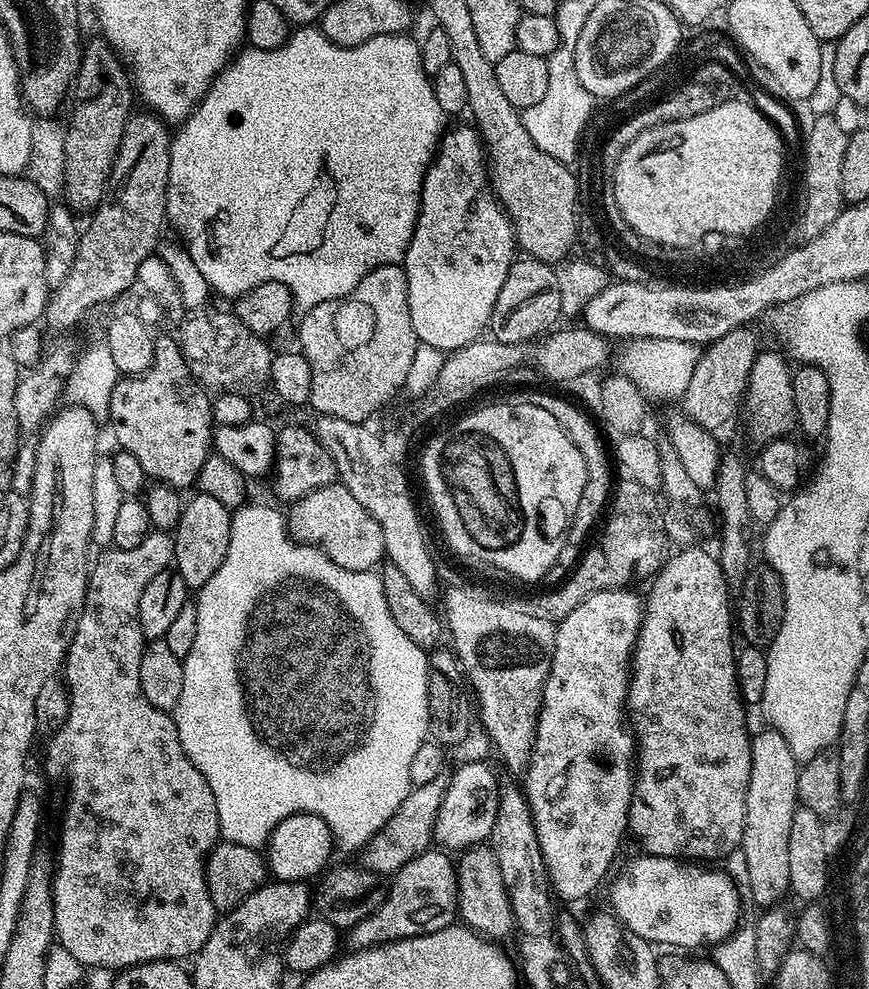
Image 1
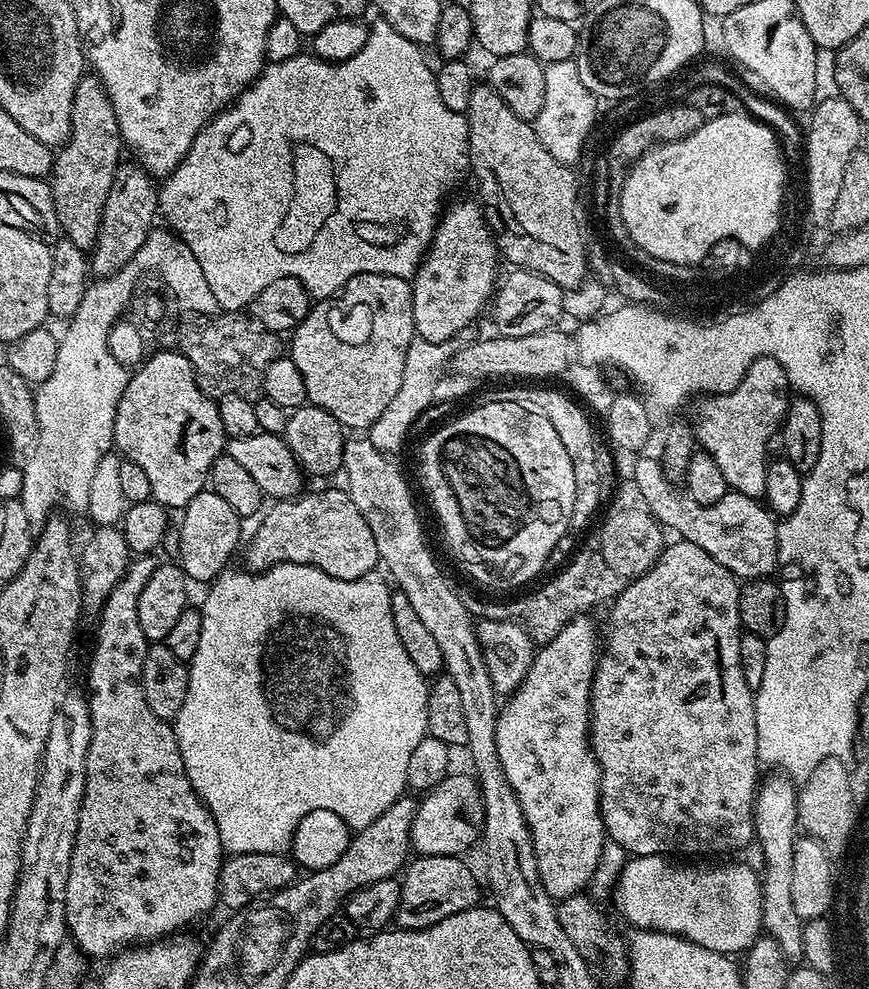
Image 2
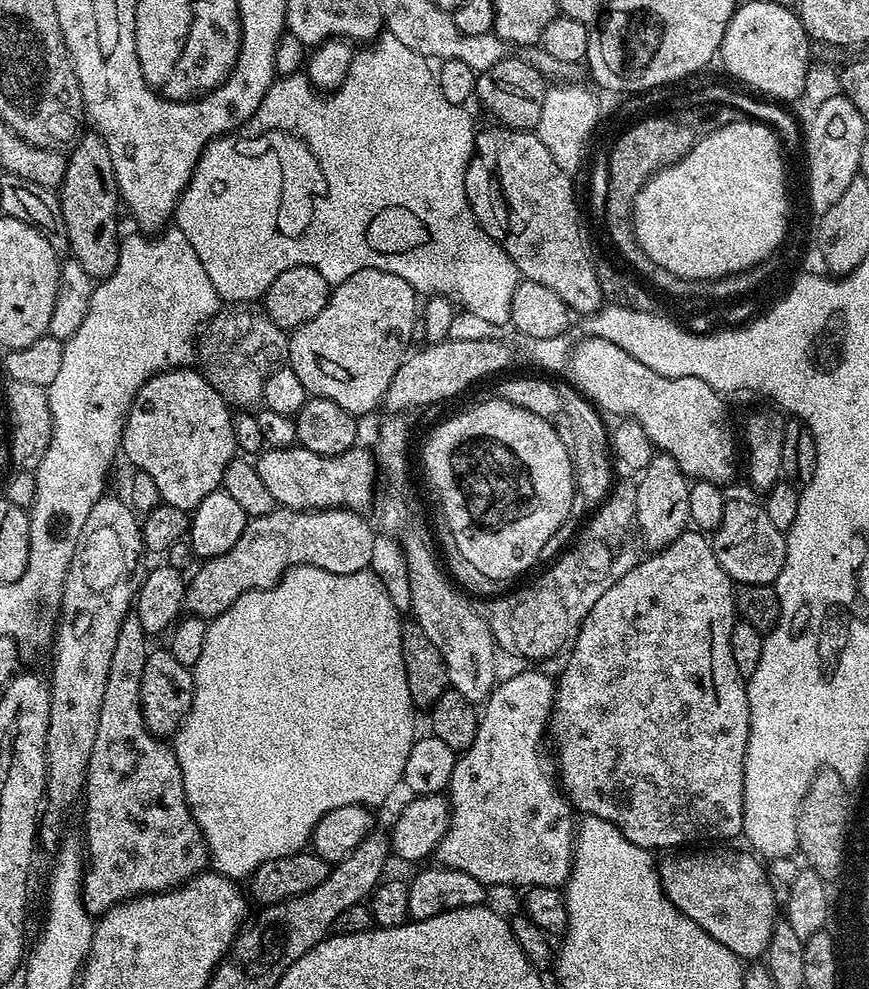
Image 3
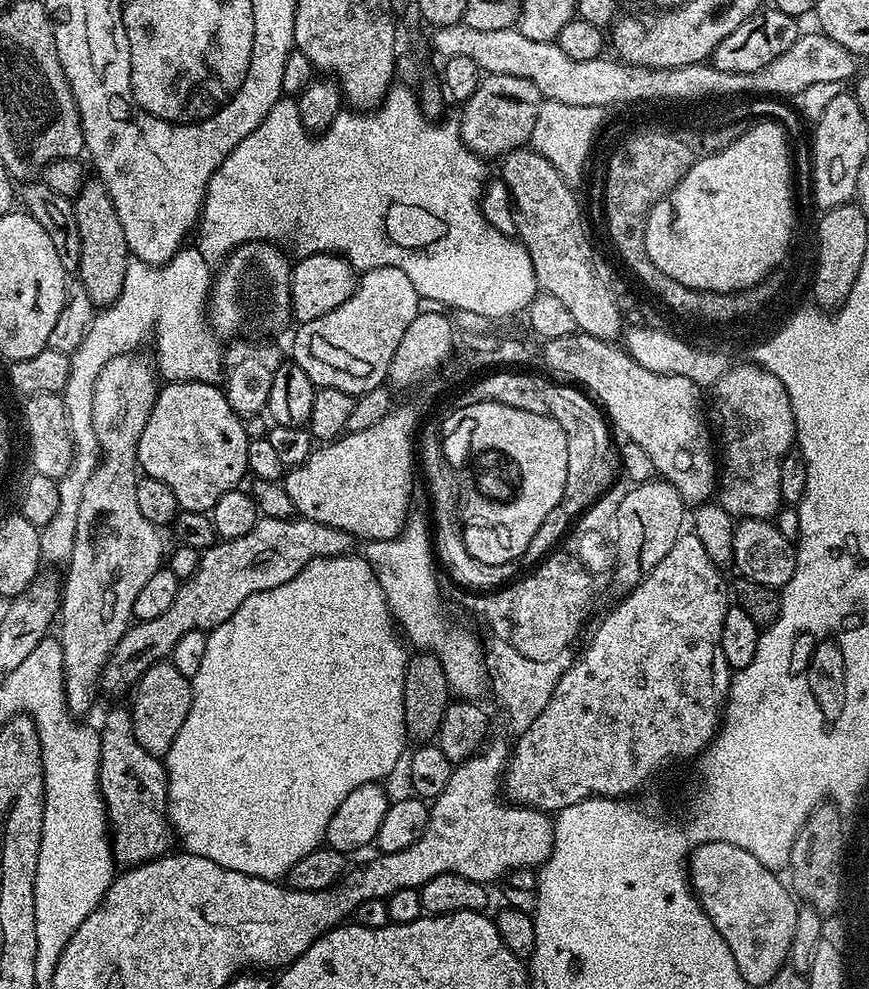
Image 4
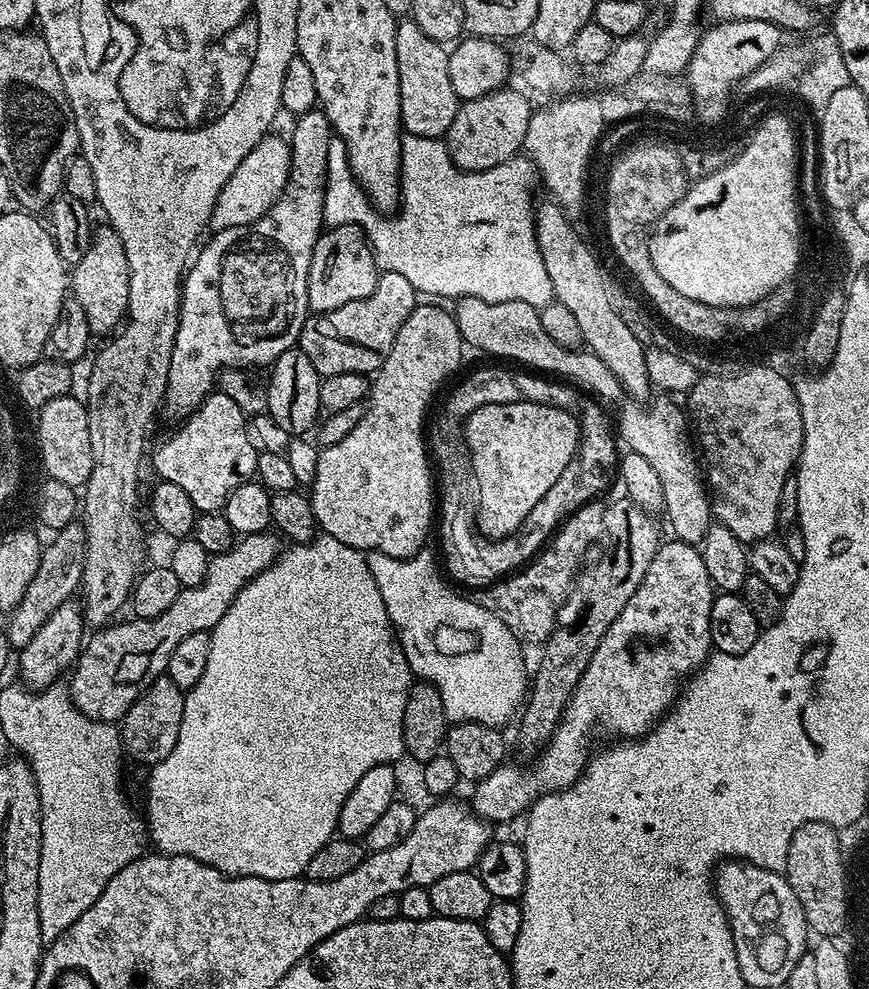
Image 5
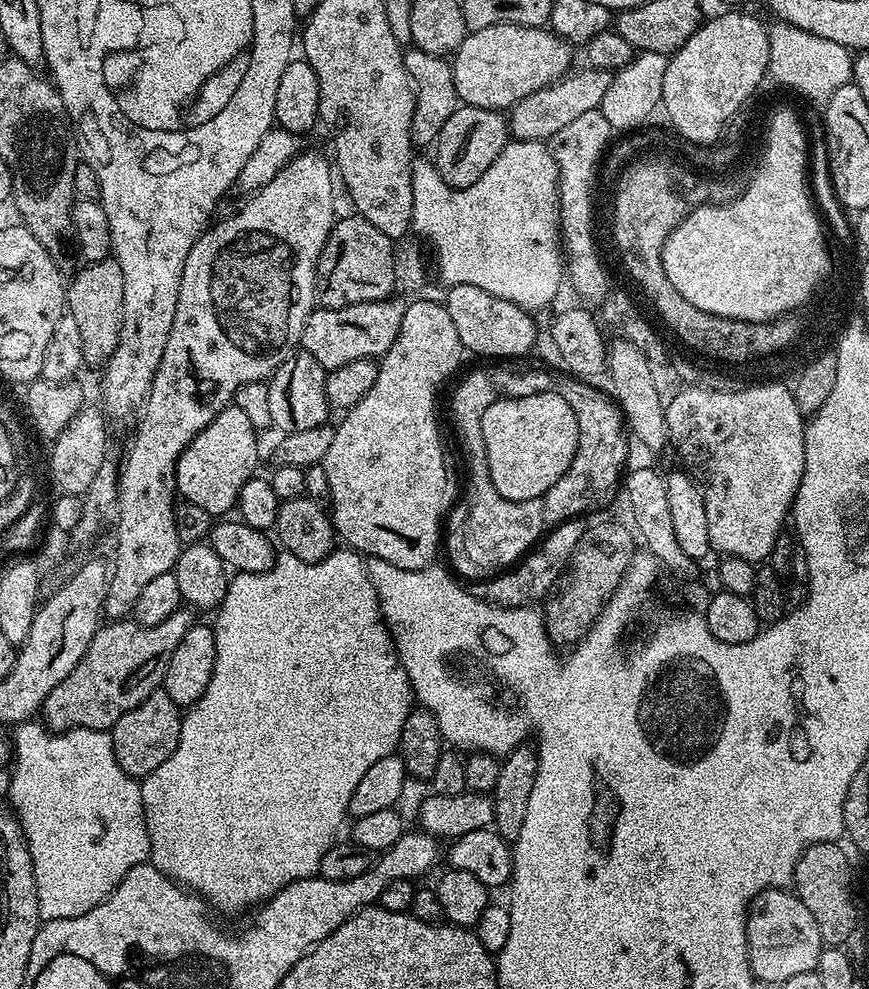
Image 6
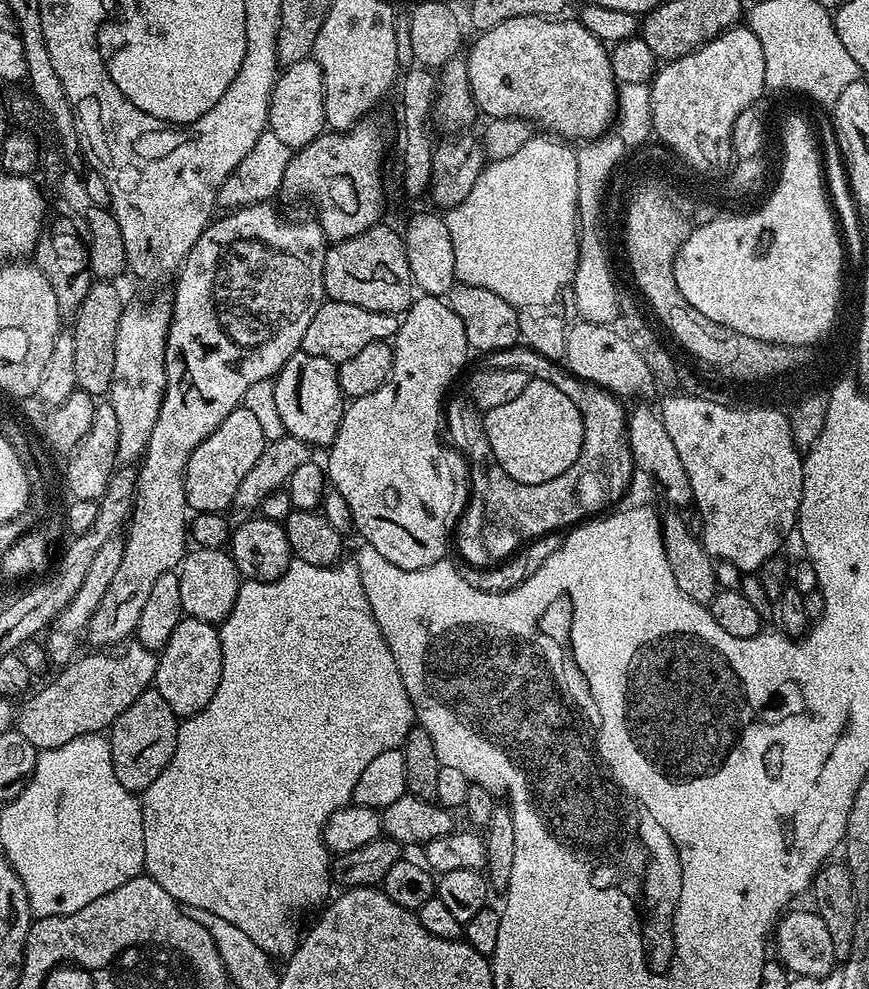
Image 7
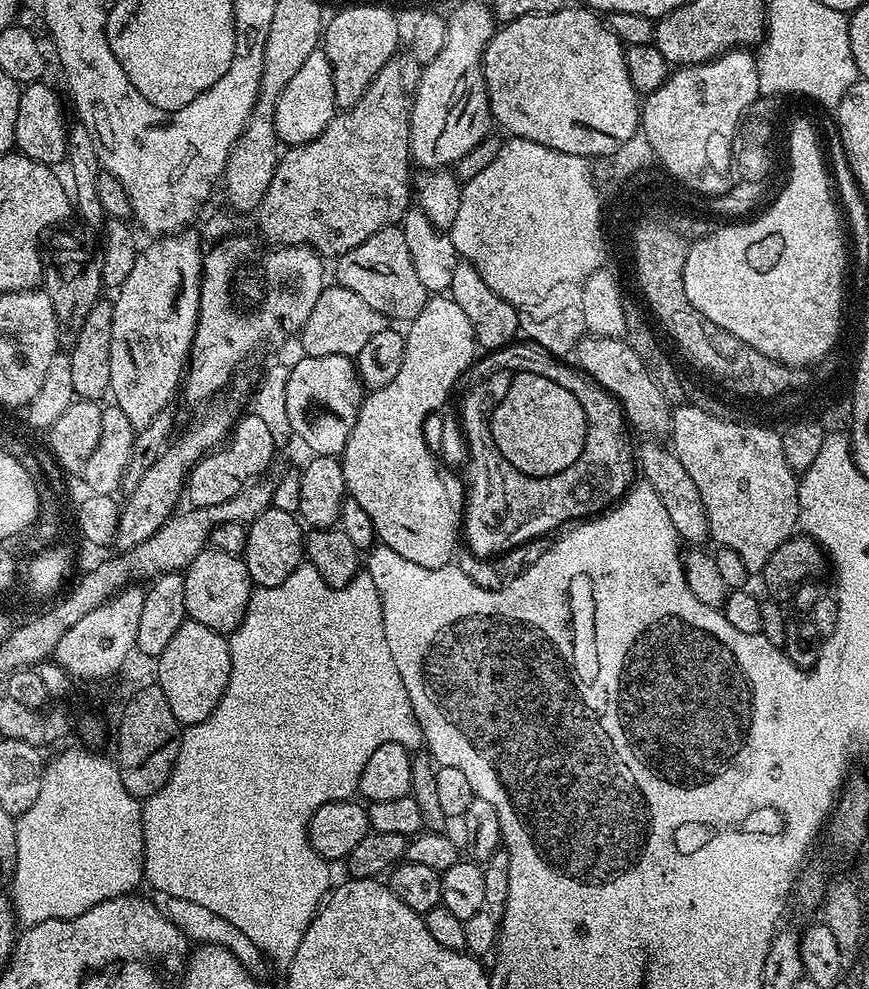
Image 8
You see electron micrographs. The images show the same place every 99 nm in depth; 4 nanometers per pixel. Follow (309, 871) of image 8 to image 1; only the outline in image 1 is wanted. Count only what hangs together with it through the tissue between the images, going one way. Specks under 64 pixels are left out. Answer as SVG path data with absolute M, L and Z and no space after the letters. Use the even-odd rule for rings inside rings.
M245 502L232 512L230 546L226 550L226 559L222 561L222 566L218 566L218 571L214 573L214 578L210 578L210 582L206 582L199 588L197 596L200 597L195 597L194 603L198 610L198 635L194 638L194 646L190 649L190 654L183 657L184 681L182 682L182 694L178 697L178 706L174 713L174 719L178 730L178 742L182 742L182 750L186 750L186 758L190 758L190 762L194 762L194 766L198 766L202 778L206 778L206 782L210 782L210 791L214 794L214 802L218 802L218 822L222 829L223 839L230 844L263 849L267 845L268 839L272 836L272 827L278 822L282 822L282 818L292 816L295 812L309 812L318 818L322 818L322 822L326 822L326 826L332 831L332 839L337 849L353 848L353 850L359 850L363 848L366 842L370 842L370 838L374 838L374 834L378 834L378 830L382 830L382 826L386 826L386 822L390 822L394 810L398 810L398 806L402 806L406 794L412 789L410 762L414 758L414 753L418 751L418 746L422 746L424 741L429 739L428 695L426 694L428 652L412 642L406 634L402 634L402 629L398 627L398 622L394 622L394 618L390 614L390 606L386 606L386 598L382 594L382 582L379 575L375 571L355 572L354 570L339 568L337 564L330 562L330 558L326 558L326 554L321 548L316 548L313 544L301 544L299 540L293 540L288 534L286 520L281 513L279 516L274 509L267 508L264 504Z

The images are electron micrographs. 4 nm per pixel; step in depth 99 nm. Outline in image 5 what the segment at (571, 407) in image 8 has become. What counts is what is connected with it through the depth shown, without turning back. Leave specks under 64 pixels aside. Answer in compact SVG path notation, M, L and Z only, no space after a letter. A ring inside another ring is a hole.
M521 398L508 405L482 406L464 421L462 439L468 448L468 460L472 464L474 486L480 500L479 529L487 539L502 540L517 532L530 513L541 507L556 485L565 479L577 459L582 439L582 424L572 414L567 408L535 404Z

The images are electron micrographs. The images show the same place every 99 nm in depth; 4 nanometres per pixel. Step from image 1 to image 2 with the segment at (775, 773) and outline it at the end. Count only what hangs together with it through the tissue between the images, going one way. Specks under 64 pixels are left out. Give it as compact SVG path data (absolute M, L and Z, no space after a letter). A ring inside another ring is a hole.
M765 775L759 781L754 801L754 840L757 845L760 843L760 848L764 851L764 872L762 868L762 875L760 876L762 922L764 923L763 931L774 938L774 942L778 942L778 947L782 949L782 954L788 960L789 965L796 966L804 959L802 934L806 922L794 910L794 901L792 901L790 891L790 881L794 870L794 846L798 839L798 821L795 815L792 814L788 814L788 817L784 820L784 803L788 803L788 806L795 805L798 788L787 775L776 775L780 776Z

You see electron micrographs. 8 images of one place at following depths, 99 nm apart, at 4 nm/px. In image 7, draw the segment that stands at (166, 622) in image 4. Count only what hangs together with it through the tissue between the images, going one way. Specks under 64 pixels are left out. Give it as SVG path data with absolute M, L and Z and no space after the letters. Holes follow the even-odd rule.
M135 638L115 645L114 650L92 650L89 653L89 656L77 655L71 662L63 665L62 670L58 671L60 673L45 688L38 689L36 693L33 691L27 697L29 700L15 709L14 728L23 738L32 742L37 750L66 746L66 742L79 736L100 734L111 729L122 710L126 710L126 706L130 706L141 694L149 691L150 685L156 679L157 653L142 646Z

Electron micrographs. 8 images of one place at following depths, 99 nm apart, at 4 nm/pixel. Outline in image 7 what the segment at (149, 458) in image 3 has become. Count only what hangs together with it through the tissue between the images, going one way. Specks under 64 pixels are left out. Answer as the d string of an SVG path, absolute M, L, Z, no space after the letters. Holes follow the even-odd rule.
M246 407L235 408L190 454L184 471L184 493L193 513L219 512L233 507L232 499L242 486L242 478L254 470L265 446L262 427Z

